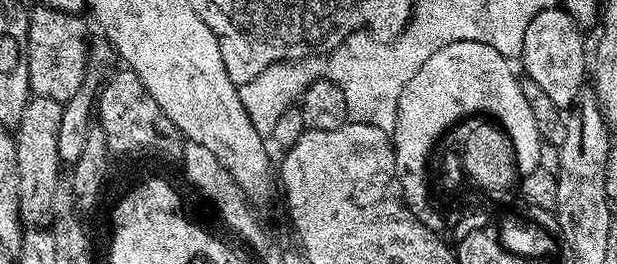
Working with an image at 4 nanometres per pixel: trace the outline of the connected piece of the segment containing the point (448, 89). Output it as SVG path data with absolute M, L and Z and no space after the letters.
M460 37L449 45L437 49L429 61L419 65L417 74L405 85L405 93L401 93L401 101L397 109L397 125L393 132L393 146L395 149L395 172L399 178L399 189L403 193L403 202L429 230L435 231L436 218L431 215L431 206L424 195L423 184L423 159L427 153L428 144L434 139L436 132L443 128L444 124L451 122L463 112L495 112L500 118L504 118L511 134L515 137L519 155L522 158L525 172L533 173L539 167L541 161L541 145L543 138L537 133L537 121L533 121L533 109L529 109L529 101L525 101L525 93L521 93L519 84L520 76L511 72L512 64L504 55L497 53L493 45L485 45L481 41L469 41Z

